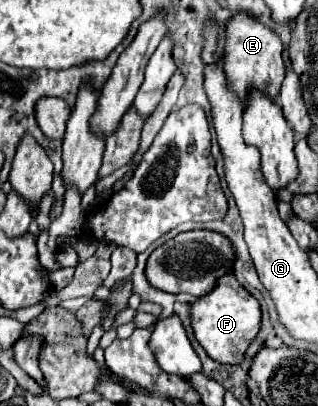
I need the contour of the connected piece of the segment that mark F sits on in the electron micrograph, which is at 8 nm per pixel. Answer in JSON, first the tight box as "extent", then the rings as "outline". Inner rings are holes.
{"extent":[191,273,261,363],"outline":[[[227,273],[219,283],[215,283],[211,293],[199,297],[191,305],[191,327],[195,339],[211,359],[219,363],[241,363],[247,347],[261,327],[259,301],[231,273]]]}

